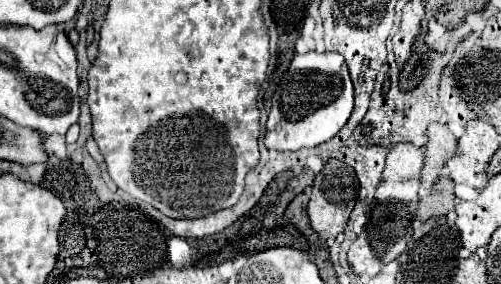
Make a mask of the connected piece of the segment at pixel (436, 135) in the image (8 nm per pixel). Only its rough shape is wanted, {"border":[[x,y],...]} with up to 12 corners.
{"border":[[447,125],[427,127],[421,185],[431,189],[457,149]]}

